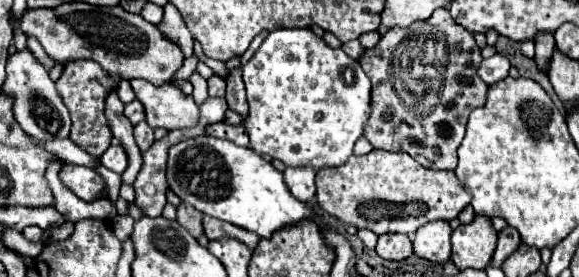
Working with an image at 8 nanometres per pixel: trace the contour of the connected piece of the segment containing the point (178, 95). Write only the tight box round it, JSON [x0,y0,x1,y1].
[131,79,199,129]

